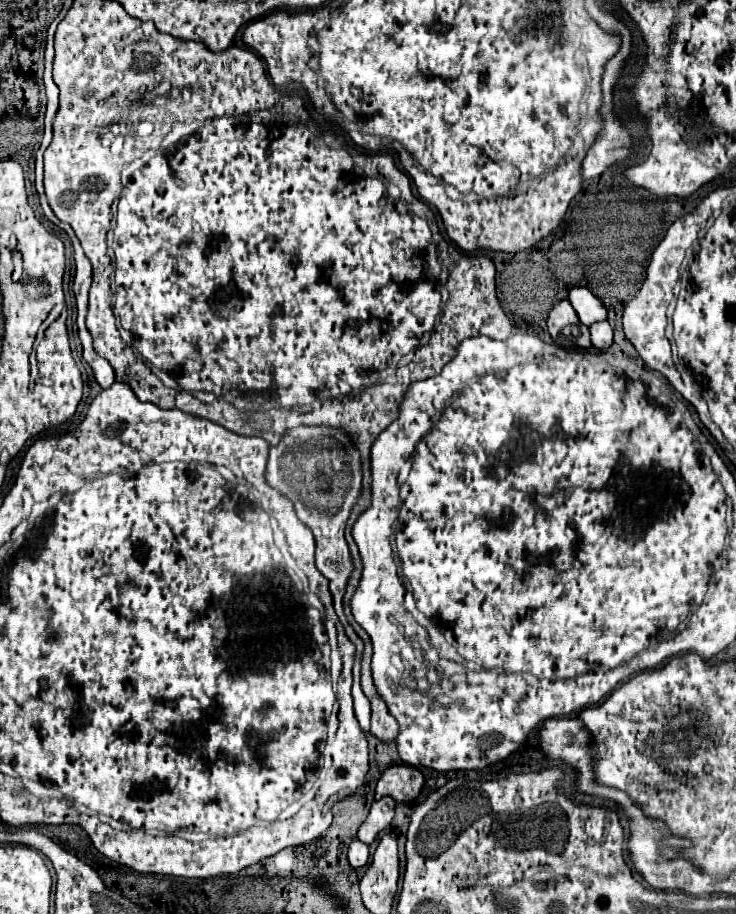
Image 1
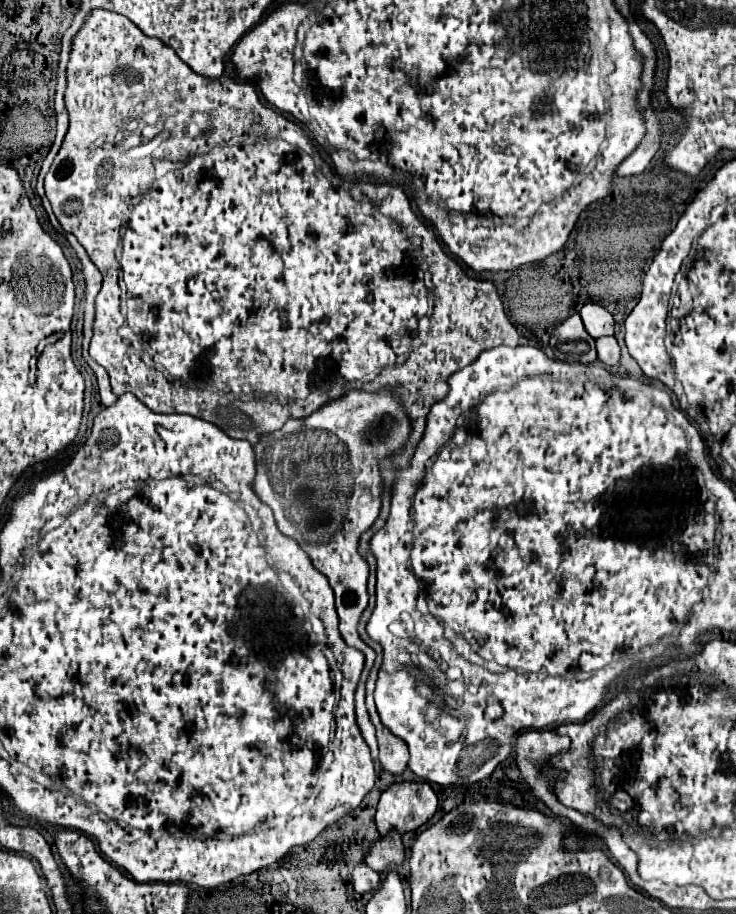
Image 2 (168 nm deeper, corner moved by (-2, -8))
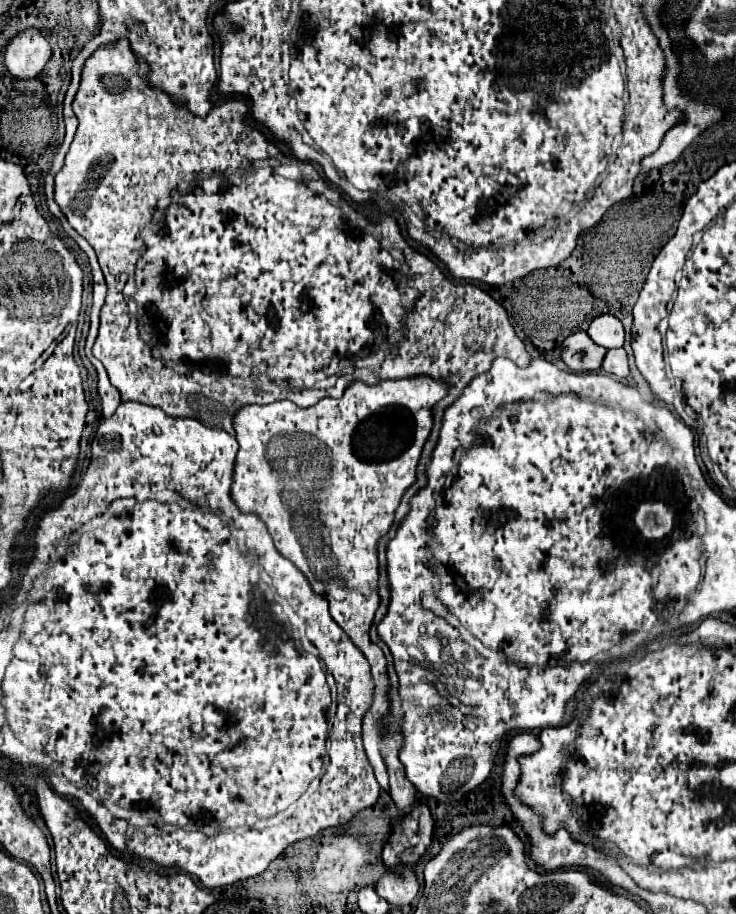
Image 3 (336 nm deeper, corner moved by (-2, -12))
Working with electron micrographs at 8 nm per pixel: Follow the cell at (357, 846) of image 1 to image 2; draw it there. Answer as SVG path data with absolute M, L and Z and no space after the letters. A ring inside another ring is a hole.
M358 864L354 868L354 876L352 876L352 882L354 882L354 890L358 894L368 894L368 892L374 892L378 886L380 886L380 876L366 864Z

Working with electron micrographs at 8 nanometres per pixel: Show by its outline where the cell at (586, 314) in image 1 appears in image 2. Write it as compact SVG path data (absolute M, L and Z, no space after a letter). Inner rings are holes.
M586 304L580 310L582 322L586 326L586 332L592 338L602 338L614 334L614 316L600 304Z

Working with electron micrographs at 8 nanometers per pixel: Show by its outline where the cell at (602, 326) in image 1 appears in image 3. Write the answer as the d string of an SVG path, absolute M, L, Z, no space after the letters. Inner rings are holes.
M612 348L606 352L604 362L602 362L602 370L608 374L614 374L618 378L626 378L628 376L628 358L624 348Z

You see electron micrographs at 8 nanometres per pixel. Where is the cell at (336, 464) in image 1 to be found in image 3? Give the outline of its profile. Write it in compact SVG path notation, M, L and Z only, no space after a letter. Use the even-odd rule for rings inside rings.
M428 376L382 380L374 386L356 380L346 388L344 396L338 400L322 398L318 404L310 408L298 408L288 400L272 402L268 406L252 404L244 406L234 416L234 430L240 450L234 466L232 500L240 506L242 512L254 512L262 516L268 532L274 538L278 552L290 562L294 562L294 566L298 566L298 570L310 580L316 592L326 596L326 600L330 602L332 618L370 662L374 680L374 698L362 722L362 736L370 766L374 768L378 784L384 790L388 790L388 774L378 750L378 732L380 732L378 718L388 712L386 658L384 652L368 638L368 628L380 604L376 588L376 578L378 578L376 542L380 536L388 532L404 490L416 480L416 464L432 428L430 410L444 396L446 396L446 384L432 380ZM340 566L342 570L348 570L348 574L360 574L364 578L328 578L334 576L332 572L340 570Z

